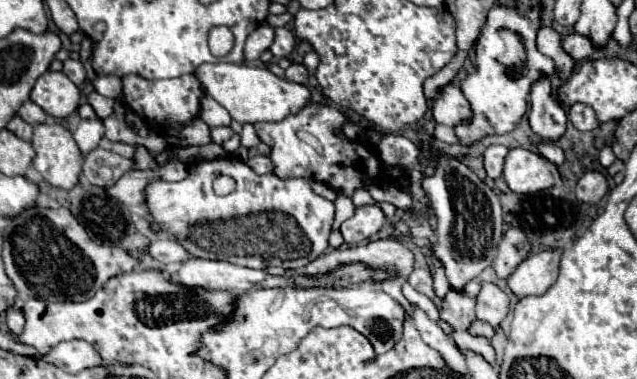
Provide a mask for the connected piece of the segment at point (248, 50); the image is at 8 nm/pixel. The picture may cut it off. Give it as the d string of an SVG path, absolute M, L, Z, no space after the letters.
M261 24L257 30L253 30L247 38L247 44L245 44L245 58L249 62L257 60L271 44L273 44L273 38L275 38L275 30L269 26L269 24Z

